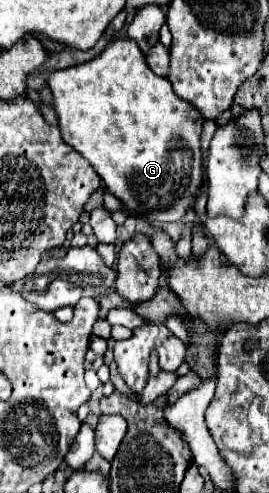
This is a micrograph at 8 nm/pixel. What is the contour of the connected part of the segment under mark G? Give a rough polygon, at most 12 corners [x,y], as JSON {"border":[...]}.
{"border":[[134,40],[50,72],[64,142],[130,212],[186,218],[204,118]]}

